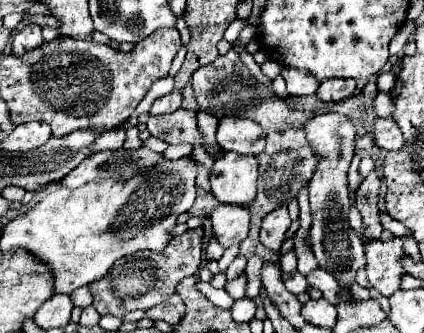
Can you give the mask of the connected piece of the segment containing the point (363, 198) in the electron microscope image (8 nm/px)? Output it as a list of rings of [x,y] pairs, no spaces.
[[[373,170],[369,176],[363,178],[357,190],[357,210],[361,212],[363,222],[367,224],[365,234],[369,238],[379,238],[383,230],[379,220],[379,186],[381,186],[379,172]]]

